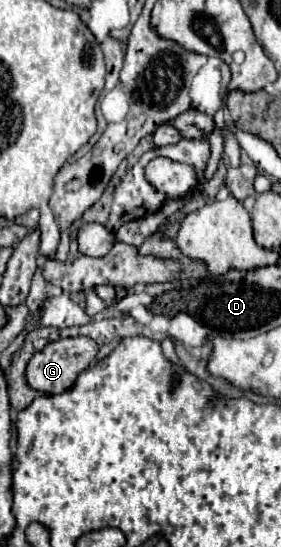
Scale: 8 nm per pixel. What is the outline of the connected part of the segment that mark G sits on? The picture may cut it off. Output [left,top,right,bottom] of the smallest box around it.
[26,336,98,394]

